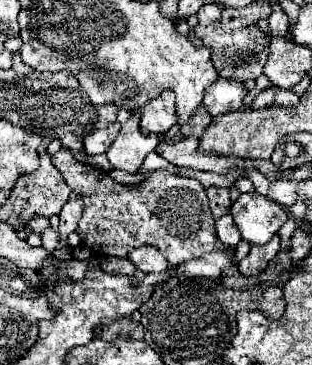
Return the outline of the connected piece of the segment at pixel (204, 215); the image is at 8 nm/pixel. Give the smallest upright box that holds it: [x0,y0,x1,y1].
[52,147,229,267]

